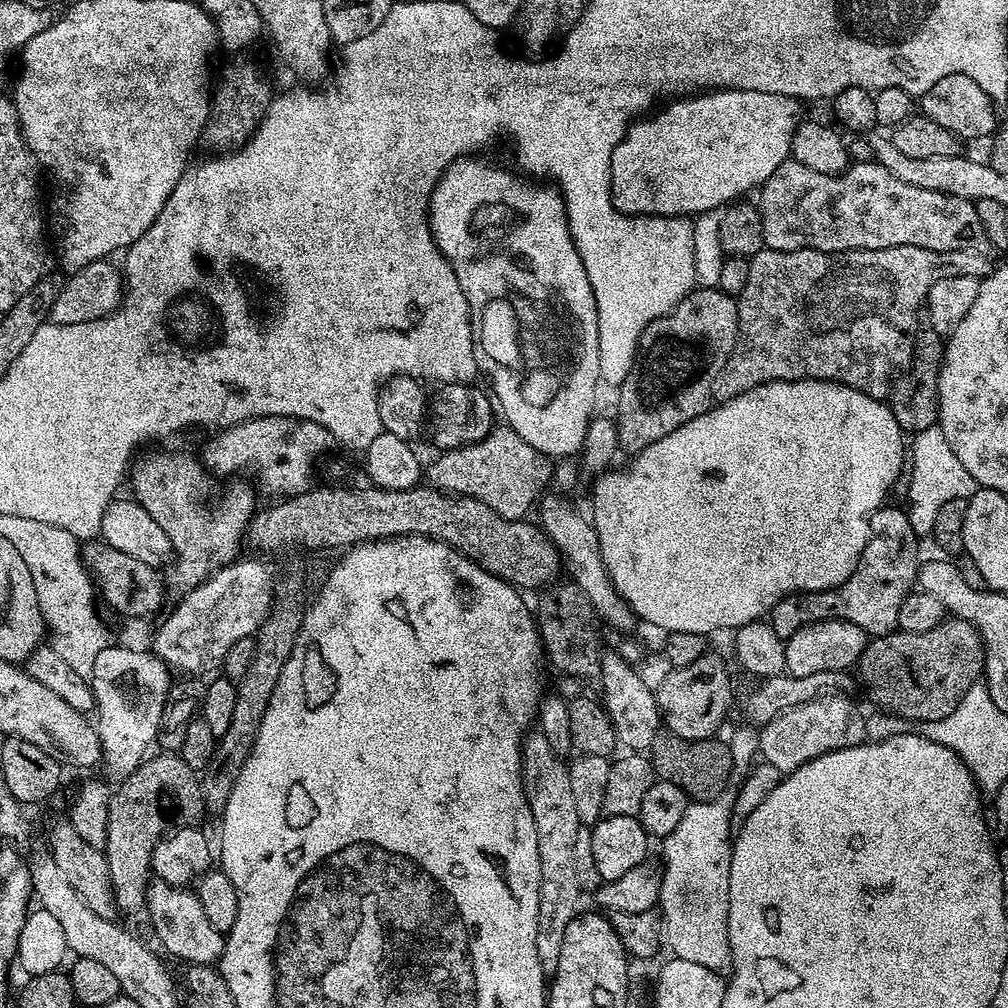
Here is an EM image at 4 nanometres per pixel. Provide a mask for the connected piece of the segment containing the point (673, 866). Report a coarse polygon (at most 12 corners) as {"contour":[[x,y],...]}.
{"contour":[[736,728],[728,784],[663,837],[658,908],[677,960],[731,977],[730,832],[760,756]]}

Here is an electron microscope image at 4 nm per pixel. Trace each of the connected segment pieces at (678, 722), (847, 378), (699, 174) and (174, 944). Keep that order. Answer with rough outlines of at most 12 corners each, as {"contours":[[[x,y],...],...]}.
{"contours":[[[706,654],[655,685],[665,729],[711,740],[732,708],[732,676]],[[978,250],[748,261],[723,402],[775,380],[889,395]],[[708,90],[629,127],[612,205],[724,208],[792,155],[805,105]],[[153,879],[147,912],[161,946],[215,965],[225,933],[195,891]]]}

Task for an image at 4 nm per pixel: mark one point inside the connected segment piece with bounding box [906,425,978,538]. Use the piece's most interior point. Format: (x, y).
(939, 478)

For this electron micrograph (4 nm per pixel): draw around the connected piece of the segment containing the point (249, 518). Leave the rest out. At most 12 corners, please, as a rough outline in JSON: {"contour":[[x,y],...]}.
{"contour":[[152,452],[134,499],[172,541],[184,586],[241,555],[258,508],[212,493],[195,455]]}

